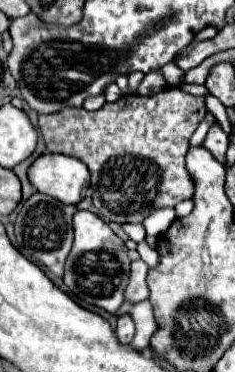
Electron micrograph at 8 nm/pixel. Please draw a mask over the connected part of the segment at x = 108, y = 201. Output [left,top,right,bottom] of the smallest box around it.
[39,86,207,222]

